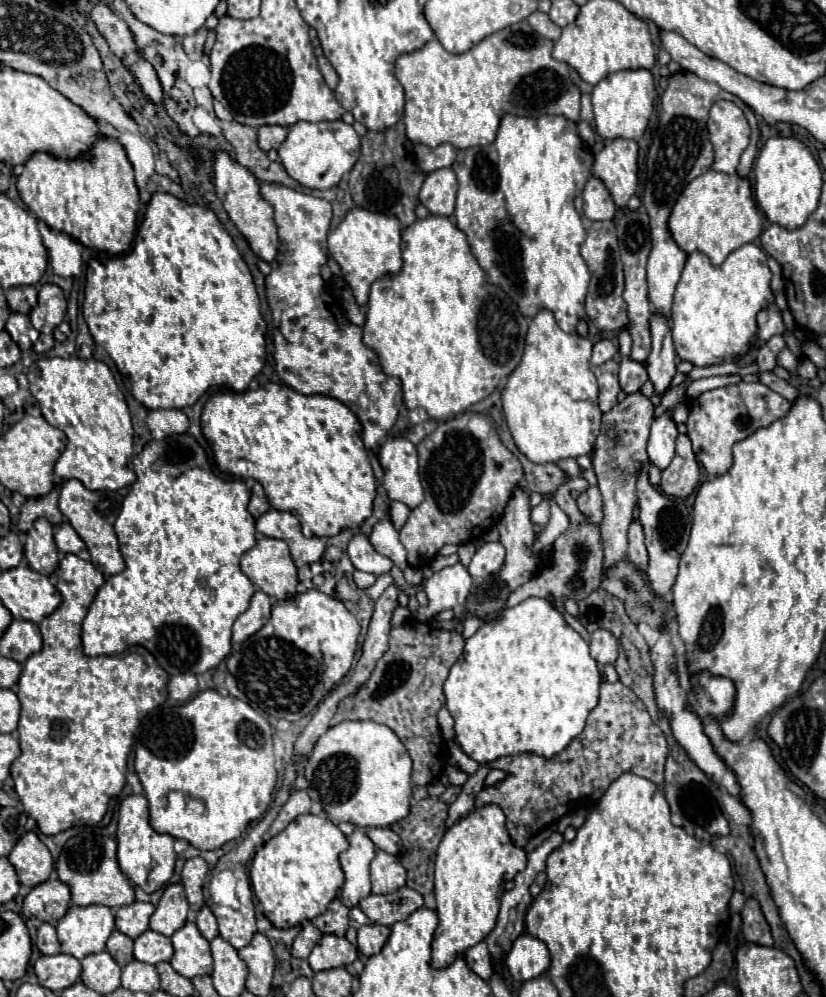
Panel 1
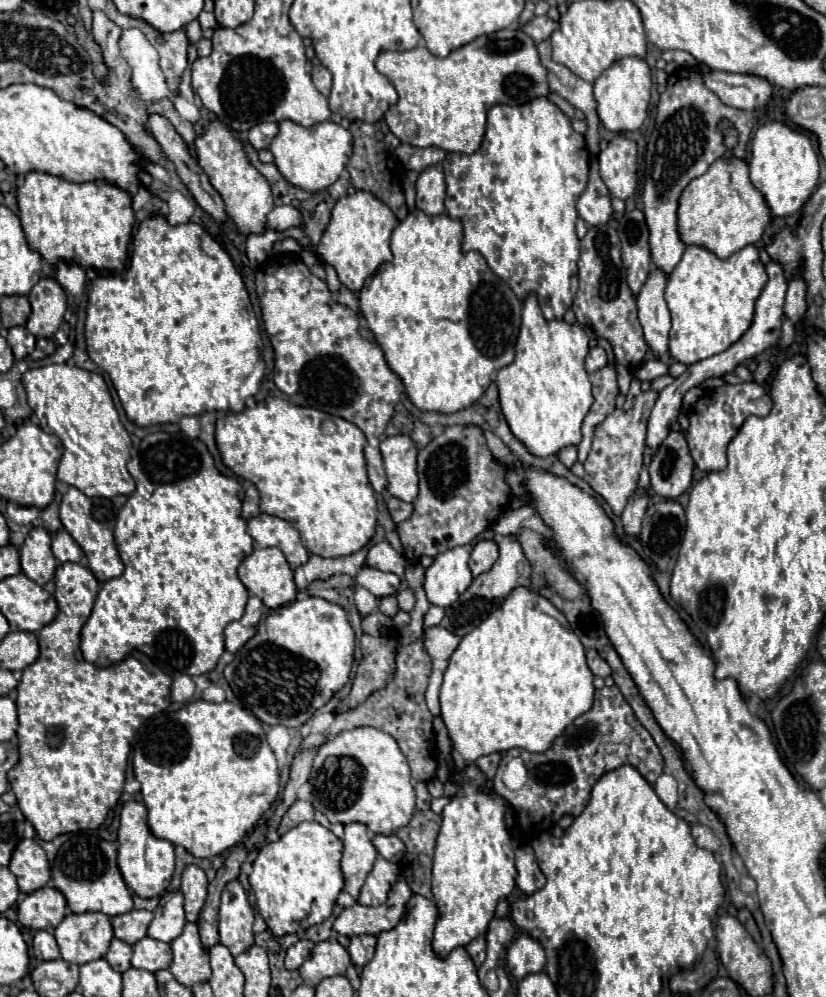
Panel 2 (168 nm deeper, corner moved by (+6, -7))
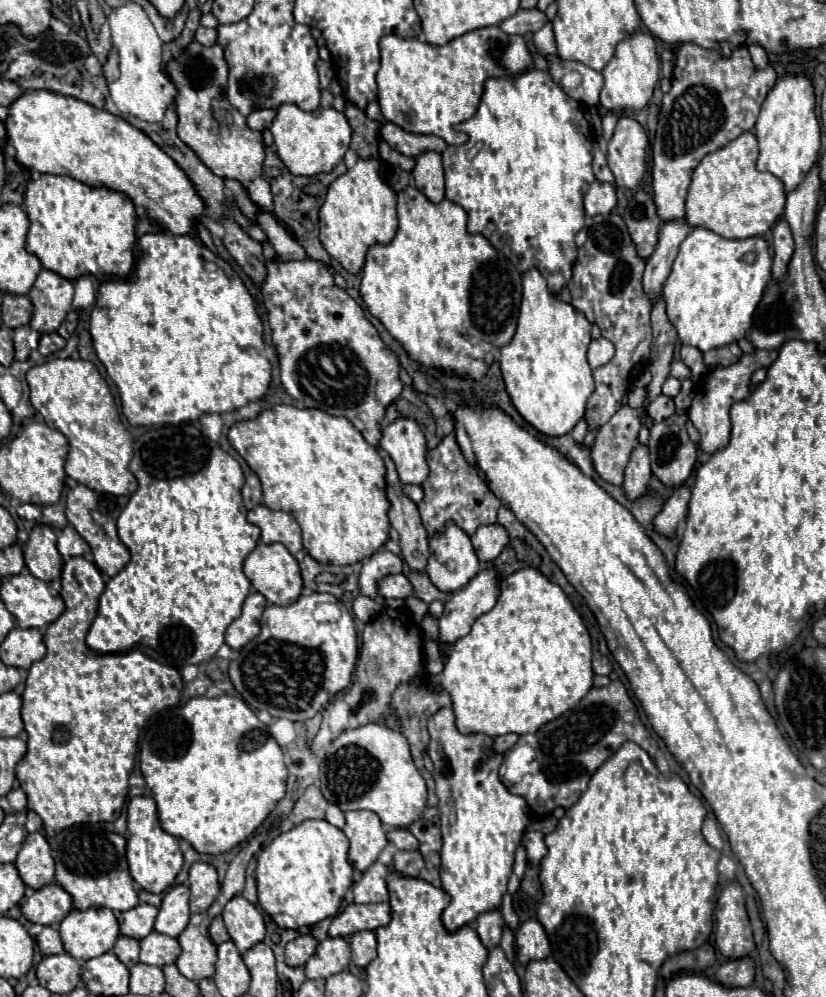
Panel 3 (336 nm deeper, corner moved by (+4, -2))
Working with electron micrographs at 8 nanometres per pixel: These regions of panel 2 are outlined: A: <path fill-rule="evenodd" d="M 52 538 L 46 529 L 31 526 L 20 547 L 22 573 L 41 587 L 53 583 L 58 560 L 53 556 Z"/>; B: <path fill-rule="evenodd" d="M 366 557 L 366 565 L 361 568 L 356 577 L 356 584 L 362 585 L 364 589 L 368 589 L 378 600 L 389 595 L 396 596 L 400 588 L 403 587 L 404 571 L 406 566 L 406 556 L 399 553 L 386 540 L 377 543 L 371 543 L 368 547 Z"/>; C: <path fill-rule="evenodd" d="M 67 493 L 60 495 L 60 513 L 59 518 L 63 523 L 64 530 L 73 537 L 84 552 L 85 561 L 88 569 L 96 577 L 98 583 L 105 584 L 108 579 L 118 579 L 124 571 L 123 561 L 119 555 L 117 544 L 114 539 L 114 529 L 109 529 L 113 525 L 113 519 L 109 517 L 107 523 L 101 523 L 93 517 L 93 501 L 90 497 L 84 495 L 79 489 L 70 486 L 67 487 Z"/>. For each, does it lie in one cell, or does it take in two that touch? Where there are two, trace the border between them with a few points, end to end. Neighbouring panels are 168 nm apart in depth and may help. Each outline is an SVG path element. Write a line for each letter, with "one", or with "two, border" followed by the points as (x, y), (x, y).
A: one
B: two, border (366, 565), (393, 572), (402, 577)
C: one

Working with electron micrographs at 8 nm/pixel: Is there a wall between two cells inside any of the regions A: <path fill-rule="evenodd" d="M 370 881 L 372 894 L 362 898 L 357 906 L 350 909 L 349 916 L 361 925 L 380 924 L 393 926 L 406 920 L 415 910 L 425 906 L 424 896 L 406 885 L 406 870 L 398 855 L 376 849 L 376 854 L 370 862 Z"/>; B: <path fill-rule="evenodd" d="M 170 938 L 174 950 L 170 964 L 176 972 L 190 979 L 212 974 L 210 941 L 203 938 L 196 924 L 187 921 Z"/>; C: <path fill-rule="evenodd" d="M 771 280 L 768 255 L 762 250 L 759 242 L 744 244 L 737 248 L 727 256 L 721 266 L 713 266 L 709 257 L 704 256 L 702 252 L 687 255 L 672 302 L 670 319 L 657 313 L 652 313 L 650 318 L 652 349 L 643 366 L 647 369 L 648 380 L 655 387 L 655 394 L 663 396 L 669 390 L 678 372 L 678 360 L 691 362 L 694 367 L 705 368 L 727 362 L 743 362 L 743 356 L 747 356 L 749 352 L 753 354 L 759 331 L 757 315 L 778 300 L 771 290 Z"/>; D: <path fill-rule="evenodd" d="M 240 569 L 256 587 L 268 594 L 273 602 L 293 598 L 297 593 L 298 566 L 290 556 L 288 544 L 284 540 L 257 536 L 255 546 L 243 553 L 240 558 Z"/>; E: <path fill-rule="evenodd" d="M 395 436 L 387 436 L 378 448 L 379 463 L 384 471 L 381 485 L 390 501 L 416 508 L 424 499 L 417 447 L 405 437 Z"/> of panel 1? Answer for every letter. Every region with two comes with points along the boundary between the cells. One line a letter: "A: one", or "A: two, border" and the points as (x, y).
A: two, border (405, 885), (389, 893), (372, 893)
B: one
C: two, border (669, 319), (671, 338), (677, 360)
D: one
E: one

